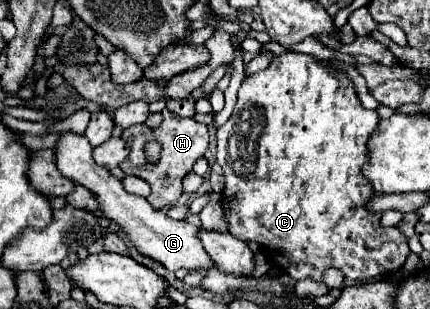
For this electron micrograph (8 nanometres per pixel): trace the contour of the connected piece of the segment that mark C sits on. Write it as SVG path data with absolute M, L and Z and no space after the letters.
M286 52L278 58L274 58L274 62L266 70L248 76L238 90L238 102L234 106L232 118L224 126L220 126L218 134L216 134L218 136L216 162L222 166L224 178L226 178L226 186L222 192L222 196L224 196L222 208L224 208L224 222L228 226L228 232L234 234L236 238L244 240L244 242L256 242L262 248L270 250L272 256L276 258L274 264L278 264L292 280L312 278L314 282L322 282L324 272L328 268L342 270L346 280L364 280L364 278L372 278L372 276L402 268L408 254L410 254L408 252L408 238L398 228L384 228L380 224L380 214L366 210L368 200L372 200L376 196L376 192L370 186L370 182L364 178L362 166L368 162L368 138L376 130L378 122L380 122L380 118L376 112L362 108L362 104L354 92L352 80L328 64L326 66L318 64L318 60L314 56Z

